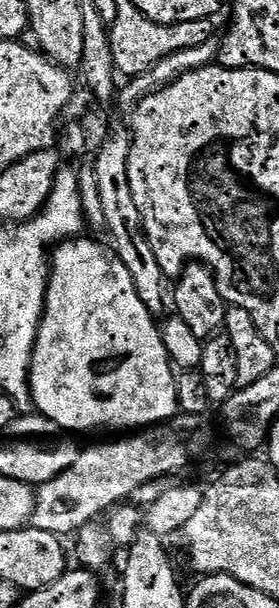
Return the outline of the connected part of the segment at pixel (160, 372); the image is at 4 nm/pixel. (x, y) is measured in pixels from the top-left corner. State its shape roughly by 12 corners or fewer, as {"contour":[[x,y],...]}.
{"contour":[[108,244],[51,253],[29,364],[74,434],[178,416],[158,322]]}

